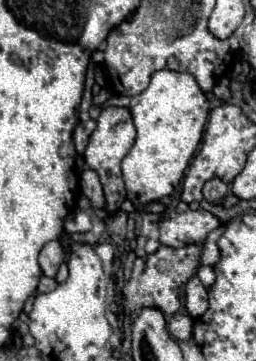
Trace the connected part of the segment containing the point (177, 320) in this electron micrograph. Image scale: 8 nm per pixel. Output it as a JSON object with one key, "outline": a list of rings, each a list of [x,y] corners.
{"outline":[[[174,314],[168,322],[168,328],[176,340],[186,340],[192,334],[192,320],[184,314]]]}

